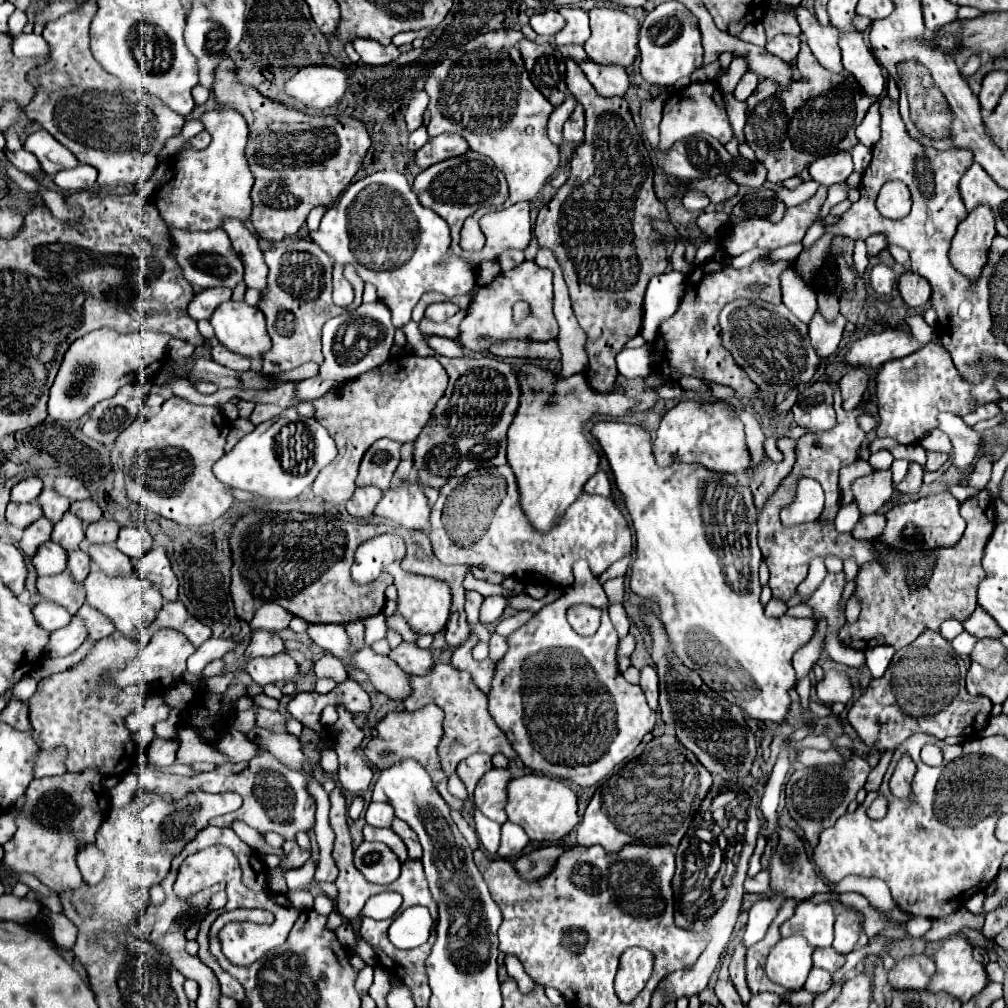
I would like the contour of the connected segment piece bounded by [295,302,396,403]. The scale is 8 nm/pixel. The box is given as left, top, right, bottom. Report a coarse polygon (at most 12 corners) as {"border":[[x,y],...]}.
{"border":[[384,302],[322,328],[328,356],[297,401],[324,395],[388,360],[394,326]]}

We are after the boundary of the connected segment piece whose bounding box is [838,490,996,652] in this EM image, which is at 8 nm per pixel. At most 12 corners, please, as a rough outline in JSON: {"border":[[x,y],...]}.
{"border":[[994,500],[956,546],[860,568],[844,646],[900,650],[974,612]]}

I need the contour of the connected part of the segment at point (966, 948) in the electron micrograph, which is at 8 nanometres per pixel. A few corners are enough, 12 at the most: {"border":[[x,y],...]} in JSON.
{"border":[[962,936],[934,954],[932,992],[960,1002],[984,990],[986,970]]}

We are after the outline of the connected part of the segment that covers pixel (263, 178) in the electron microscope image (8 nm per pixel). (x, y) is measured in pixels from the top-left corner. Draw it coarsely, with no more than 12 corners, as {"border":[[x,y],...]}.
{"border":[[216,68],[218,104],[248,122],[252,226],[270,242],[332,206],[370,134],[310,116]]}

